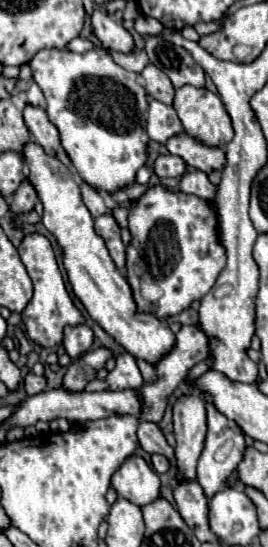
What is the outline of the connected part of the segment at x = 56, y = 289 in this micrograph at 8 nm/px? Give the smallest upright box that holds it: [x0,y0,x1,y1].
[18,234,84,348]

